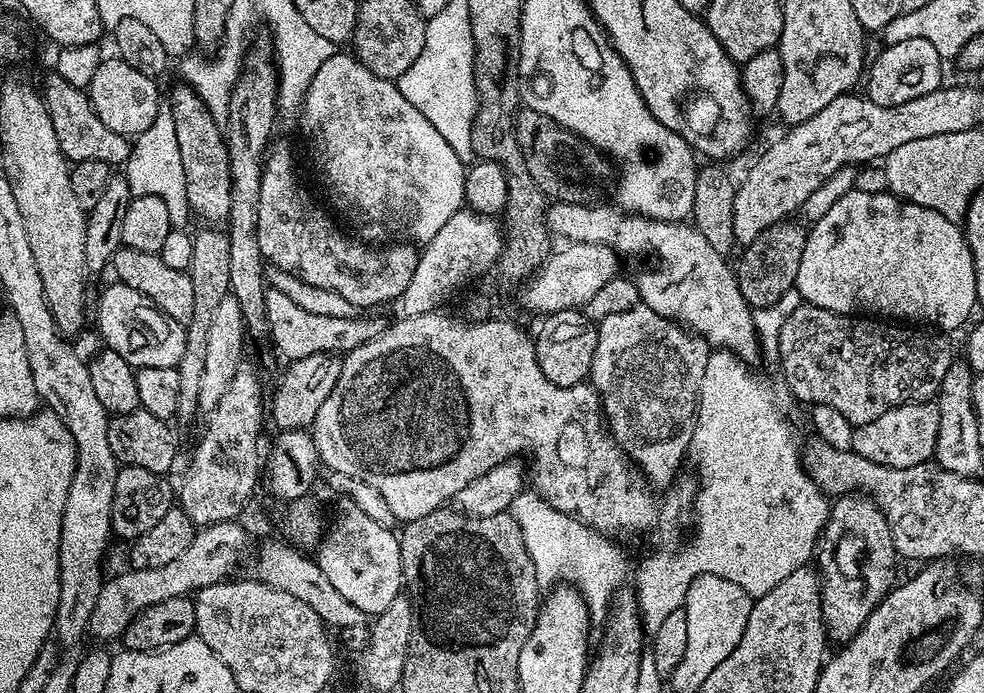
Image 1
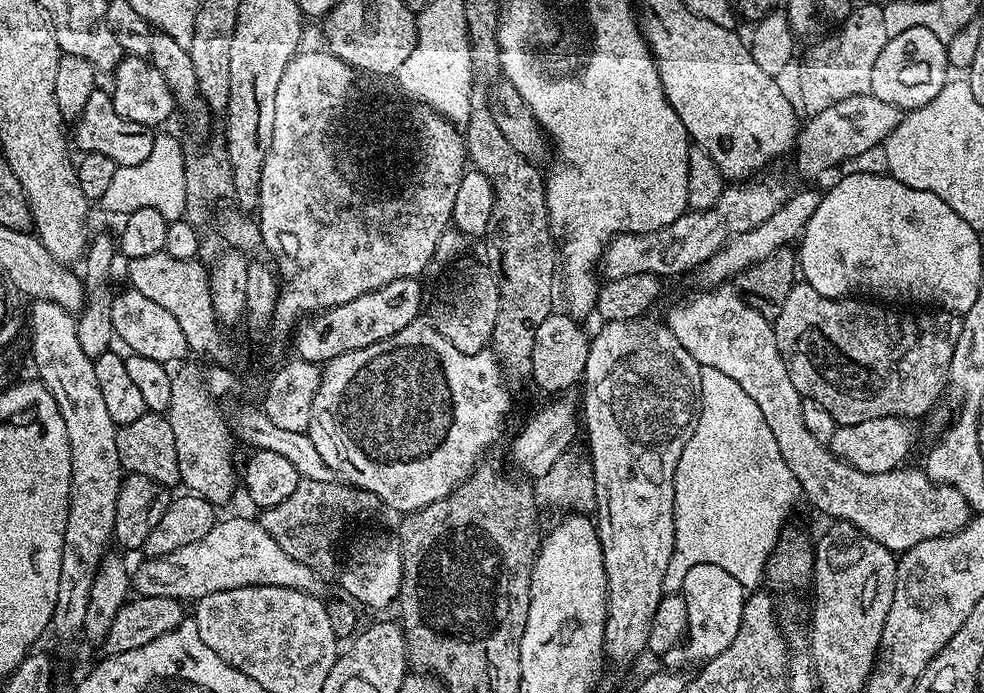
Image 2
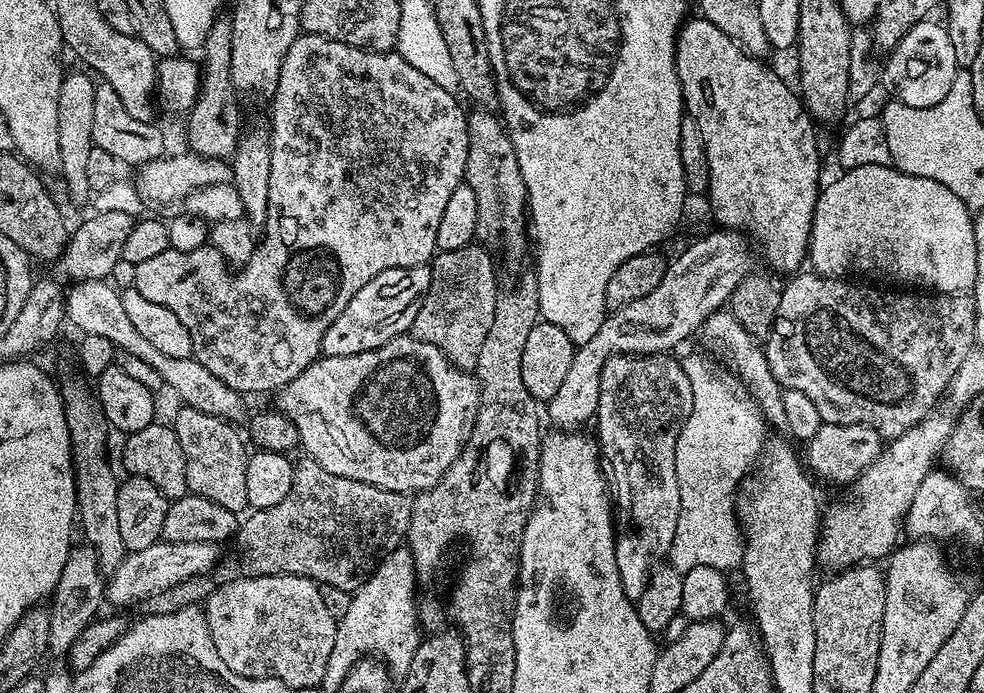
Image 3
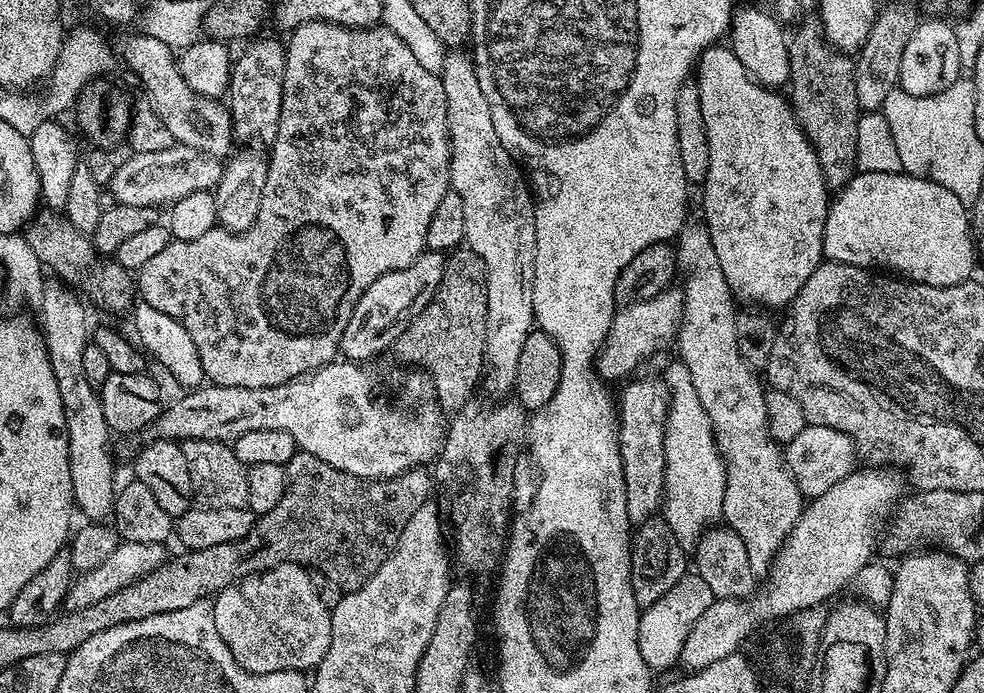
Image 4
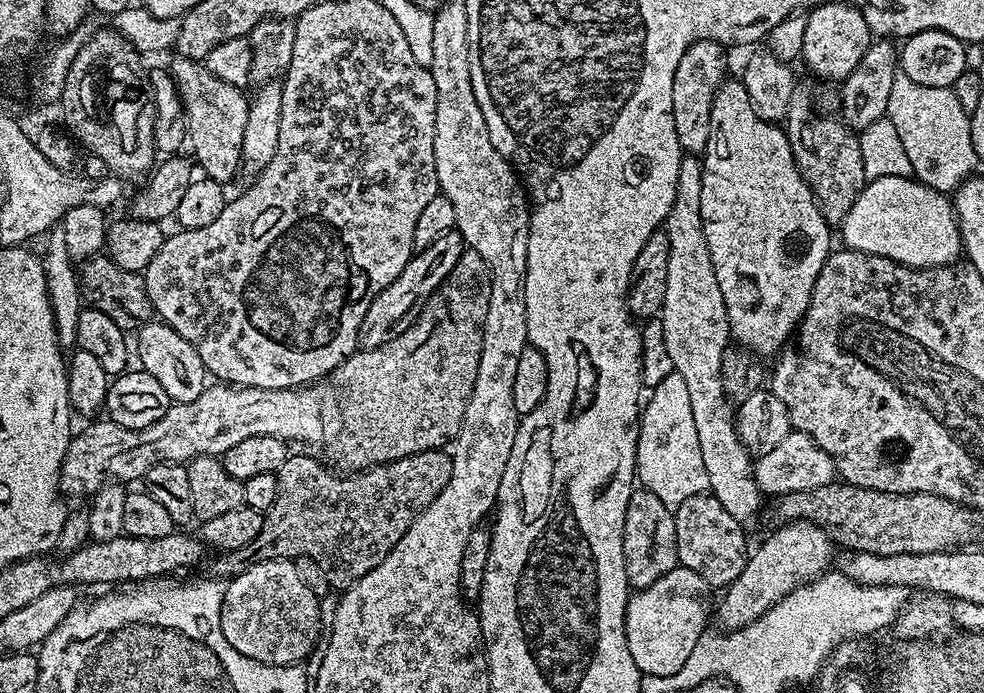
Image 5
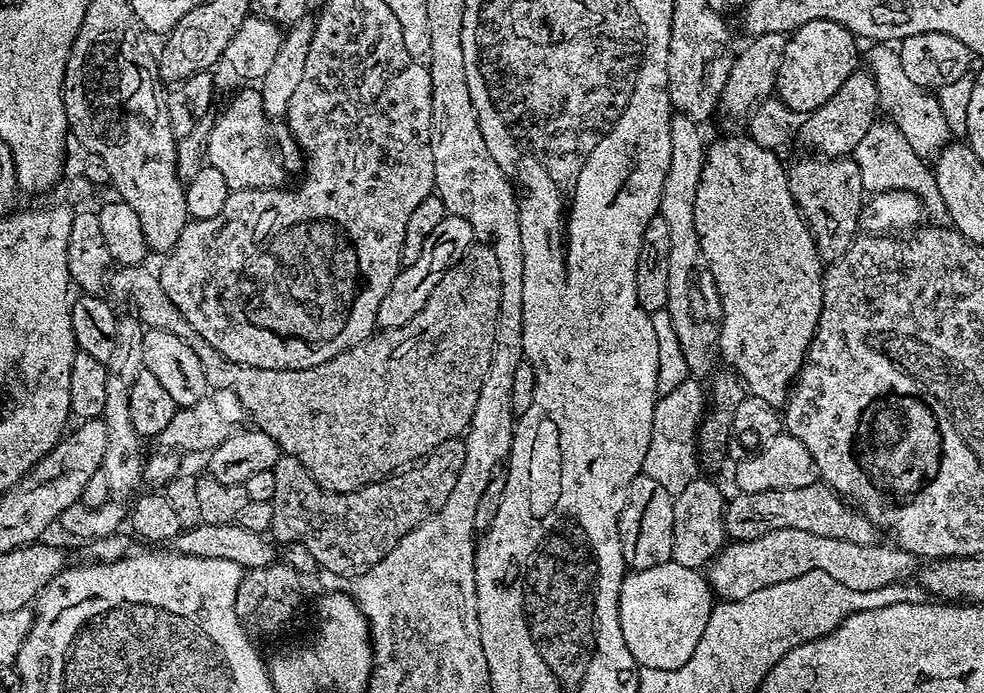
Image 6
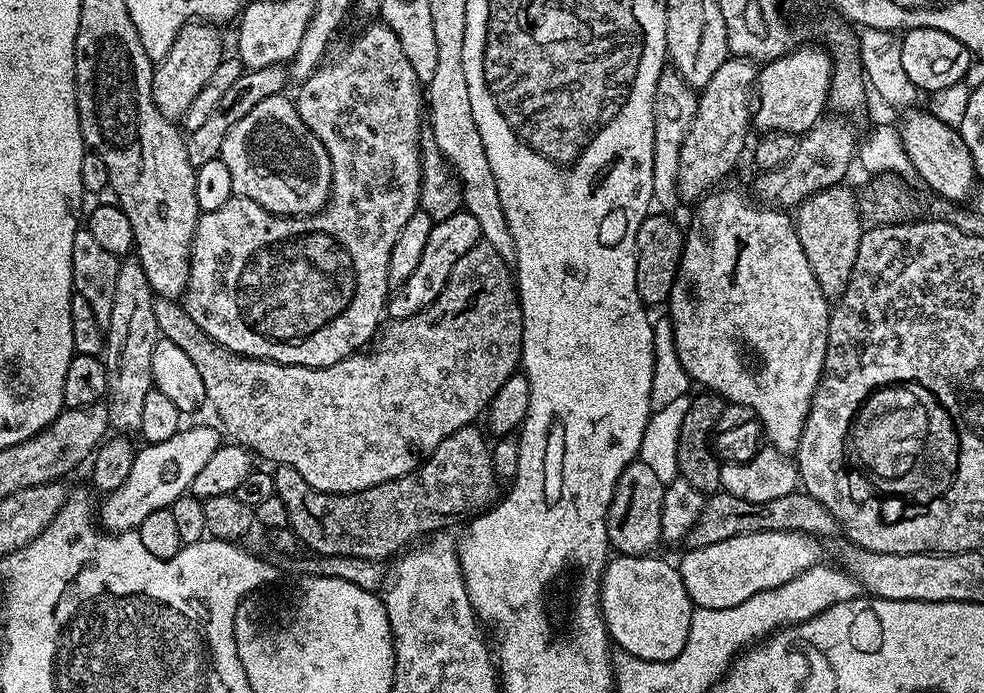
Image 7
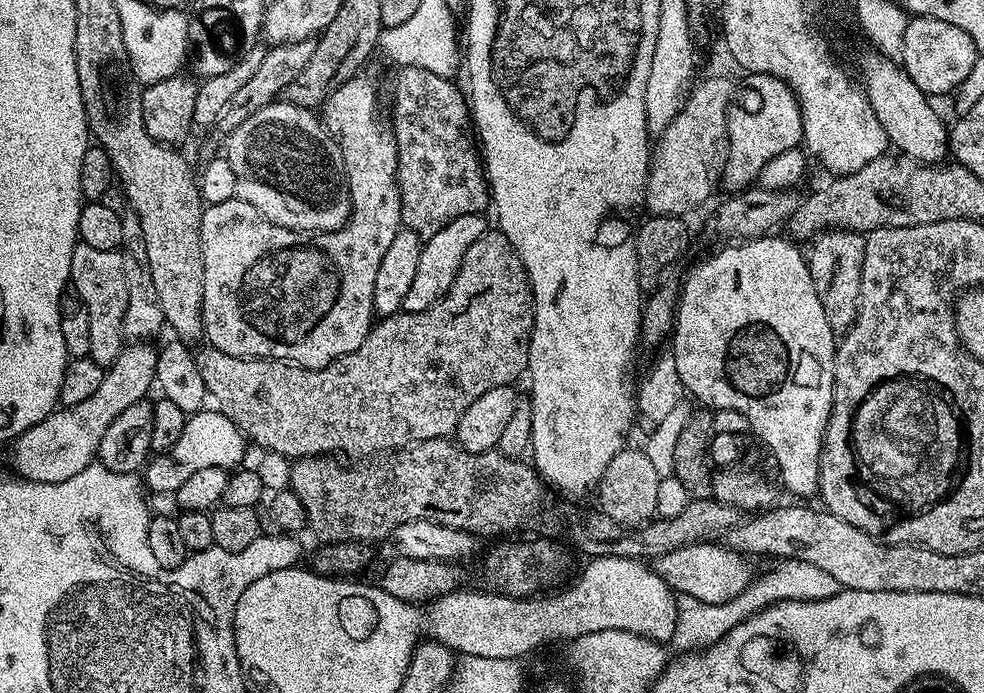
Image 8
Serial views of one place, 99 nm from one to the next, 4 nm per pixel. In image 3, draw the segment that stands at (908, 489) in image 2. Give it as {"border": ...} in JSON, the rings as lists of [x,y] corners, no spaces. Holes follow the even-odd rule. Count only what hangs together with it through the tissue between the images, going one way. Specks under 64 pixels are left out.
{"border":[[[721,310],[715,312],[710,318],[706,318],[702,325],[702,336],[703,332],[711,346],[717,348],[728,359],[729,366],[740,375],[741,380],[748,387],[750,392],[748,394],[760,409],[765,421],[771,427],[773,424],[778,430],[786,429],[786,408],[782,406],[784,389],[774,378],[774,374],[770,374],[770,366],[761,341],[755,336],[746,334],[746,330],[742,330],[742,322],[734,318],[731,310]]]}

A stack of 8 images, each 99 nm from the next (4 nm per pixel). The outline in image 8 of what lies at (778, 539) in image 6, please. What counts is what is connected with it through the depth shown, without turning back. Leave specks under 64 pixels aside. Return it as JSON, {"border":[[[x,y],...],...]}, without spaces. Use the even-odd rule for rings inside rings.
{"border":[[[700,541],[657,557],[652,567],[674,592],[698,598],[710,605],[718,605],[736,597],[754,578],[749,562],[743,553],[735,552],[723,543]]]}

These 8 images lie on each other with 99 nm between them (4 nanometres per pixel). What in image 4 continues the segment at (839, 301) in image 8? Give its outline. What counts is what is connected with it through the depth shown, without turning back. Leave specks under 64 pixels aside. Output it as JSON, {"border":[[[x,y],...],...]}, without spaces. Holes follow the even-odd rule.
{"border":[[[808,14],[804,21],[799,21],[800,29],[791,33],[788,53],[790,54],[790,74],[788,84],[792,88],[790,103],[800,129],[806,134],[806,138],[812,144],[812,149],[818,154],[820,169],[824,175],[824,181],[828,183],[829,189],[839,190],[852,181],[858,169],[856,165],[857,131],[858,122],[862,110],[858,106],[858,98],[854,90],[854,74],[856,66],[853,57],[846,52],[839,52],[824,37],[824,30],[820,27],[819,19],[815,15]]]}

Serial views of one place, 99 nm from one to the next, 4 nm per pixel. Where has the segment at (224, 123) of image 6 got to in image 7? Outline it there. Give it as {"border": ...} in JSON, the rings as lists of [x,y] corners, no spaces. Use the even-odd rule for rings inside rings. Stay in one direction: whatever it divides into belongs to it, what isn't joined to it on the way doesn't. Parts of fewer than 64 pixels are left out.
{"border":[[[281,94],[258,102],[258,106],[254,106],[254,110],[250,110],[250,114],[239,120],[230,130],[230,134],[226,134],[219,159],[224,160],[230,169],[230,182],[235,195],[258,202],[258,206],[276,216],[303,218],[322,211],[328,204],[332,193],[332,167],[330,154],[326,154],[326,146],[322,146],[310,126],[302,122],[295,103],[286,97],[287,95]]]}

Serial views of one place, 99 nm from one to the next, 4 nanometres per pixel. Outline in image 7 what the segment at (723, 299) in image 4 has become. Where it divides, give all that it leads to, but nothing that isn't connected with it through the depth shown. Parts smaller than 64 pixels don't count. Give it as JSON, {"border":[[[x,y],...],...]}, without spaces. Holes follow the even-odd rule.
{"border":[[[665,70],[658,78],[658,90],[654,90],[654,190],[653,201],[661,204],[663,211],[675,213],[676,204],[681,203],[678,186],[678,168],[682,158],[682,142],[692,128],[696,113],[697,91],[677,74]]]}

